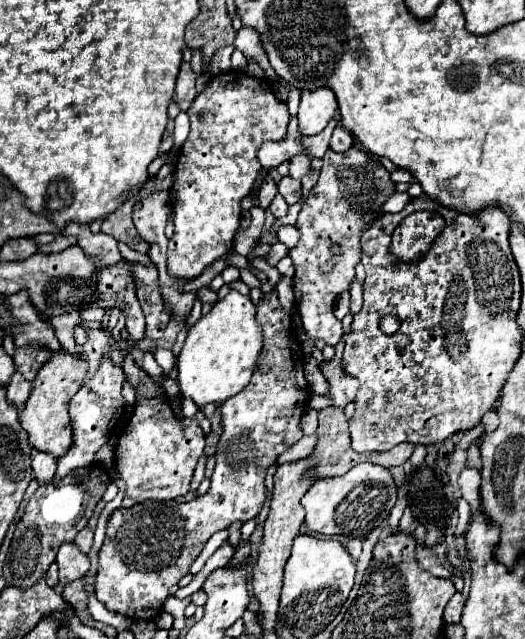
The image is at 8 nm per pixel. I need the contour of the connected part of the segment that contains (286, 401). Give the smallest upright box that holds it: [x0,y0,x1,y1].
[96,289,308,619]

